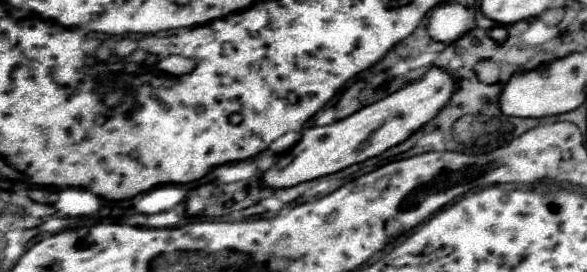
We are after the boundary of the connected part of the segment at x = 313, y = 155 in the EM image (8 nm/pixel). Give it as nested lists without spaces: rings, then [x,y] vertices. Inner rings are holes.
[[[432,67],[422,81],[410,83],[408,87],[386,95],[384,99],[362,107],[354,115],[340,119],[326,127],[308,127],[302,133],[302,139],[296,143],[296,151],[292,147],[292,163],[286,169],[270,167],[264,171],[260,183],[270,189],[286,189],[294,187],[304,181],[312,181],[336,171],[342,171],[354,163],[362,163],[370,157],[376,157],[384,153],[386,149],[402,143],[412,133],[416,133],[422,125],[426,125],[430,119],[436,117],[436,113],[448,103],[448,99],[454,93],[454,81],[448,73],[444,73],[438,67]],[[402,113],[402,117],[398,117]]]

